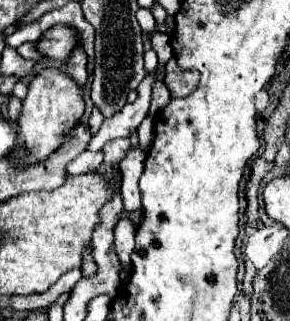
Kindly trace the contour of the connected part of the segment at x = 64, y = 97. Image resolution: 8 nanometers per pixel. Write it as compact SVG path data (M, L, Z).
M42 69L38 75L32 77L28 85L28 95L22 101L24 111L20 115L20 137L24 147L30 151L26 161L44 161L50 157L64 141L64 133L68 133L84 115L84 97L80 85L66 75L62 69Z

